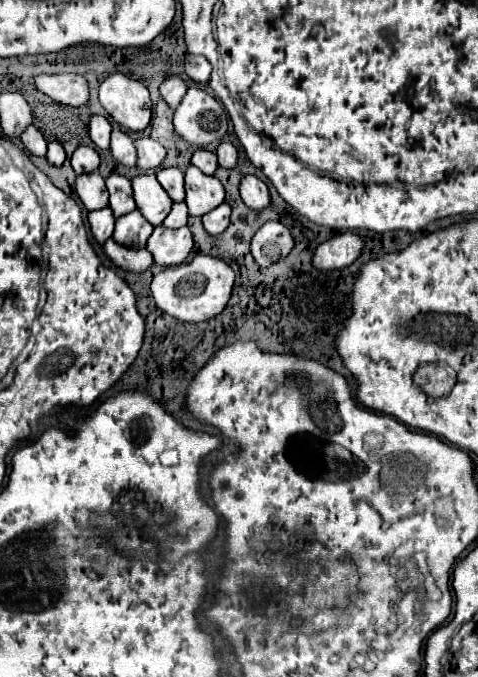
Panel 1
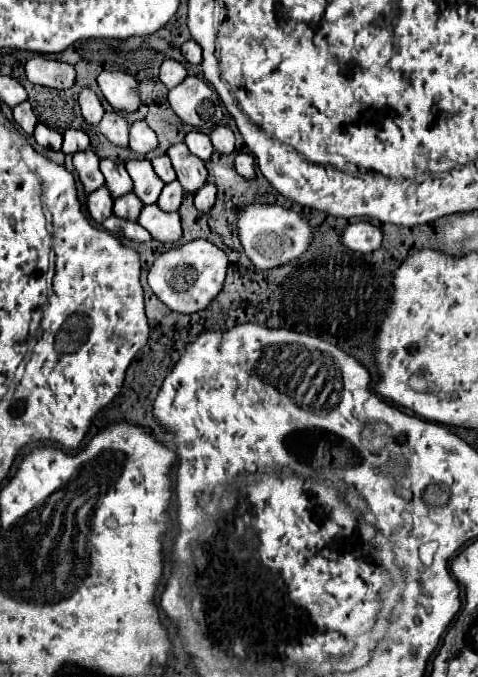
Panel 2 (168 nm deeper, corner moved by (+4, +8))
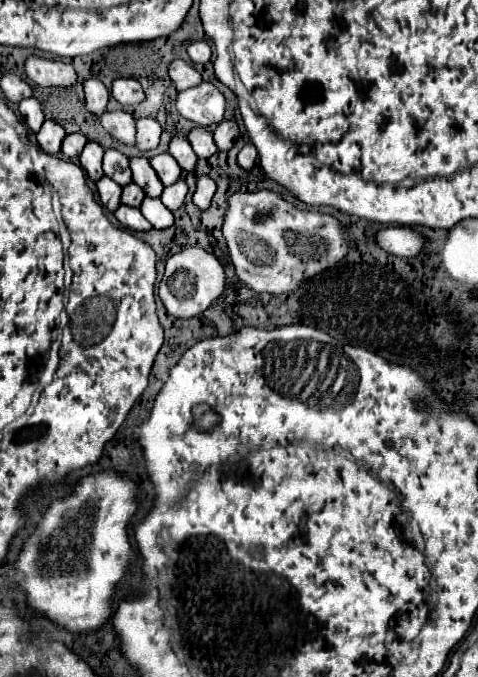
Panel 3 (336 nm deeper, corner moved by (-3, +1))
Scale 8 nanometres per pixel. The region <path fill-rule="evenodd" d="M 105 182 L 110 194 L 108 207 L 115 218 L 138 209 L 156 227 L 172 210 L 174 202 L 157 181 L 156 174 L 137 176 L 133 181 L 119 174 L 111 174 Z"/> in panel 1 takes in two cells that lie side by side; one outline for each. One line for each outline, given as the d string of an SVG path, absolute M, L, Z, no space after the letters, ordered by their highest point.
M156 174L133 178L132 189L137 209L153 227L160 226L174 202L157 181Z
M111 174L105 179L107 191L110 194L109 205L113 217L119 218L137 209L133 198L132 181L119 174Z

